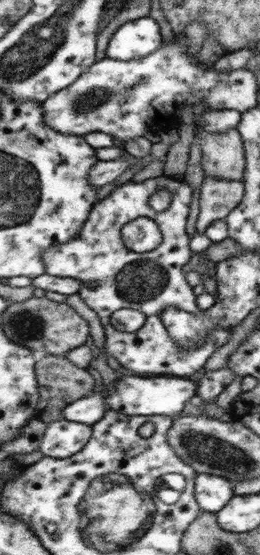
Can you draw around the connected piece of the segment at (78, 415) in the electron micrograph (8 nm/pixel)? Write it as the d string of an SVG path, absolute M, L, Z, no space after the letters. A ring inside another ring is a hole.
M102 389L70 403L61 413L62 419L93 425L104 417L106 410L106 393Z

